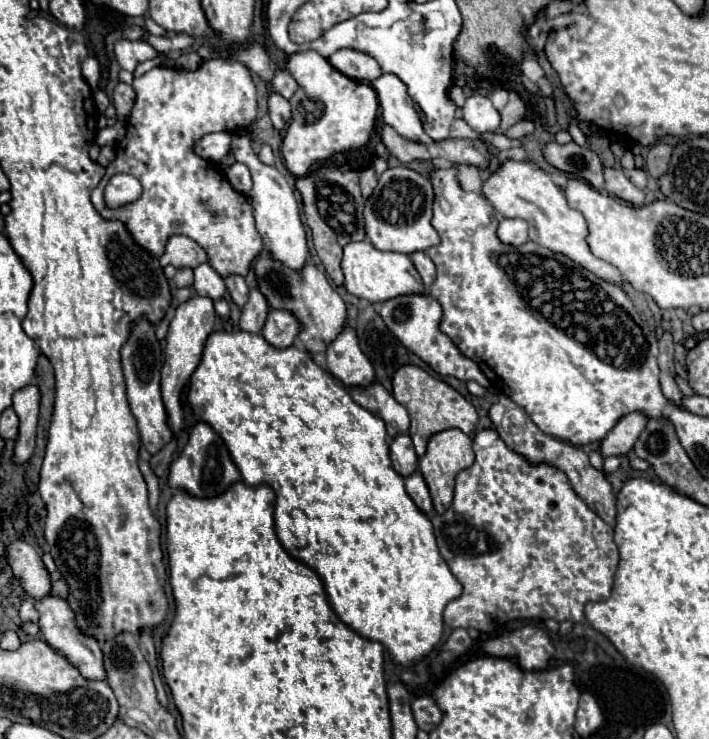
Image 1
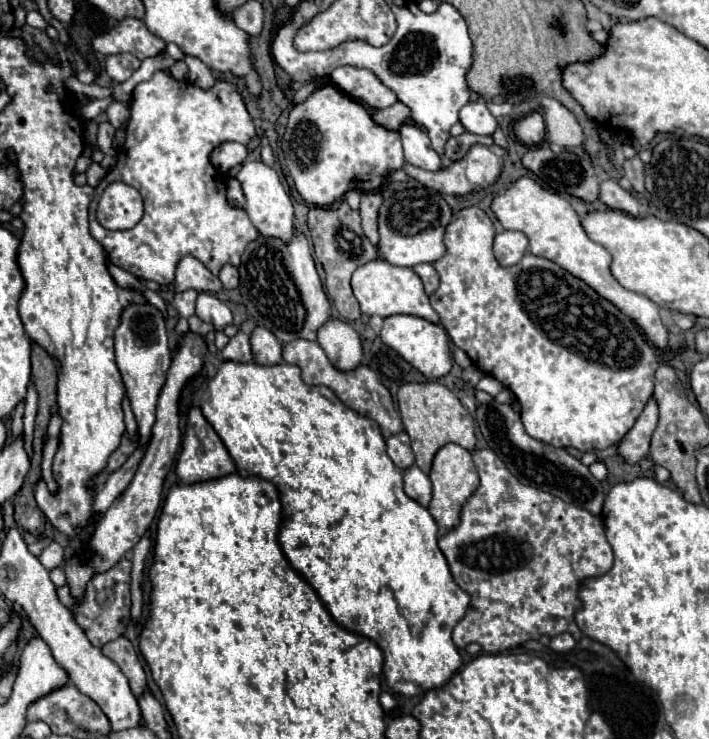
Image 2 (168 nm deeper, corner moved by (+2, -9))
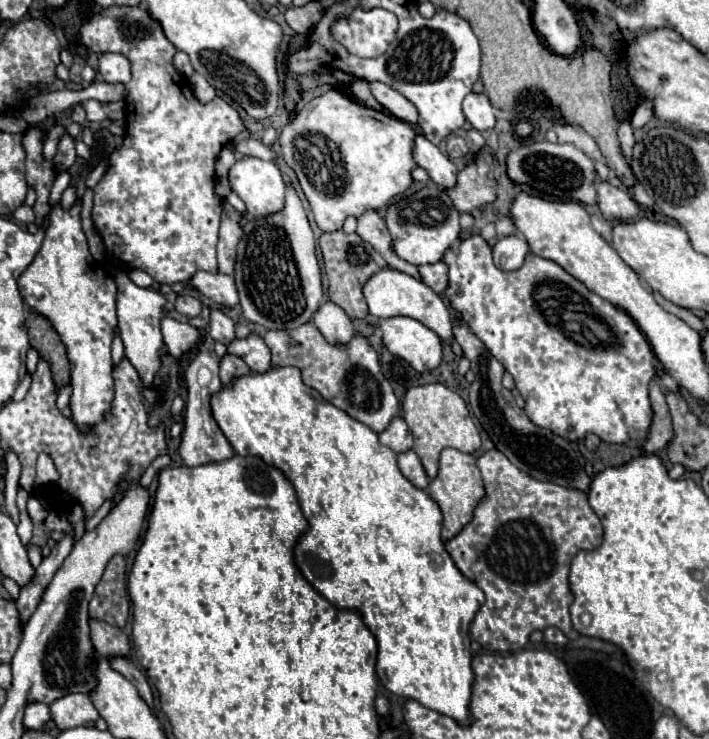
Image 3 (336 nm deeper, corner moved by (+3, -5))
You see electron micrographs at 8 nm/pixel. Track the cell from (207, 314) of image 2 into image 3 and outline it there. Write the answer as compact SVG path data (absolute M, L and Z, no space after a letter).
M210 306L210 334L214 340L230 344L234 340L234 320L228 318L222 308Z

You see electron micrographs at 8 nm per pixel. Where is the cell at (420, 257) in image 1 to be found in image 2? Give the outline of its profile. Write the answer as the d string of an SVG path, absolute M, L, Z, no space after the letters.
M417 264L413 270L421 278L421 282L425 286L425 292L433 294L437 290L437 286L439 286L439 274L437 274L437 270L431 264Z

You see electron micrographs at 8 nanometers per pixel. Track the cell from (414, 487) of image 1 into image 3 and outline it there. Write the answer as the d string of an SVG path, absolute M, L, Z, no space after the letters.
M412 450L402 452L402 454L398 456L398 466L400 466L400 472L402 472L416 488L420 488L420 490L426 490L426 488L428 488L430 478L426 476L420 458L418 458Z

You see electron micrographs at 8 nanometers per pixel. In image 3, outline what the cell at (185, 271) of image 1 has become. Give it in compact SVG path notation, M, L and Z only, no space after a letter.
M184 294L184 296L178 296L176 302L174 302L178 314L182 316L198 316L200 310L202 310L202 304L198 298L190 296L190 294Z

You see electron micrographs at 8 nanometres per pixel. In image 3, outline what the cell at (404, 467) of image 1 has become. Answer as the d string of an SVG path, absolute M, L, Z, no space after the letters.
M396 416L390 426L380 434L380 442L384 446L388 446L392 452L396 454L402 454L402 452L408 452L412 450L414 446L414 438L412 438L412 432L408 430L408 424Z

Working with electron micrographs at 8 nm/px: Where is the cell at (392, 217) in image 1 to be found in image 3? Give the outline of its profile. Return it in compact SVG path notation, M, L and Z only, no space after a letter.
M428 184L422 190L400 198L398 202L390 204L386 210L386 226L392 236L394 252L410 262L410 264L434 264L440 262L442 254L448 246L452 246L460 238L460 224L458 224L458 210L454 208L452 200L444 190L436 184Z

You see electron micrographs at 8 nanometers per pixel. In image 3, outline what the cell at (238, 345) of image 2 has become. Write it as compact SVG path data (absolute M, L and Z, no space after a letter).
M234 354L222 356L222 360L220 360L220 380L222 380L222 384L228 384L234 376L248 374L248 372L250 372L250 368L240 356L234 356Z

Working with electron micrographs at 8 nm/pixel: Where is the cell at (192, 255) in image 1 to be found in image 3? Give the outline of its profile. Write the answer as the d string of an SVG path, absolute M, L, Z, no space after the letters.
M196 272L192 280L176 282L172 286L174 292L182 292L186 288L196 288L202 296L210 298L218 306L236 306L238 292L234 286L234 278L226 274L212 274L212 272Z

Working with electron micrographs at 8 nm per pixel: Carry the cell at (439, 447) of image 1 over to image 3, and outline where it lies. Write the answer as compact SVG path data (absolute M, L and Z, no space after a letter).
M444 448L440 454L438 474L436 474L436 478L430 480L428 494L442 510L441 538L446 542L446 540L454 538L472 520L472 512L474 512L476 504L484 496L484 486L482 486L480 470L476 466L476 458L472 454L464 454L456 448Z

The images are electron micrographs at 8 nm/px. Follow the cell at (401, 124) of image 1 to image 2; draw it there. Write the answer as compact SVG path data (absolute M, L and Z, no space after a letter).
M403 124L399 128L399 132L401 132L401 138L403 138L405 160L411 166L417 166L417 168L423 168L423 170L429 170L429 172L443 170L439 154L431 148L431 142L421 128L417 128L415 124Z

